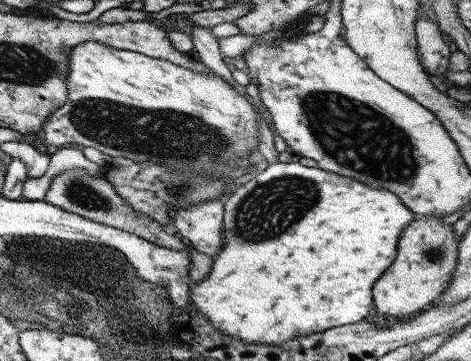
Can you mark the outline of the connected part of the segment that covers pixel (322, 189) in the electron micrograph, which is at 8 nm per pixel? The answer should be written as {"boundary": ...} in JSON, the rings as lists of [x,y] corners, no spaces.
{"boundary":[[[193,23],[191,37],[201,63],[223,76],[255,108],[259,120],[259,151],[269,161],[267,168],[247,183],[234,187],[224,200],[223,248],[213,259],[209,276],[190,287],[189,301],[221,333],[245,343],[285,343],[309,333],[321,333],[341,325],[361,322],[373,309],[373,286],[397,256],[399,233],[417,220],[417,215],[385,189],[369,189],[347,177],[319,167],[278,160],[273,133],[253,99],[243,91],[221,57],[218,39],[211,28]]]}

